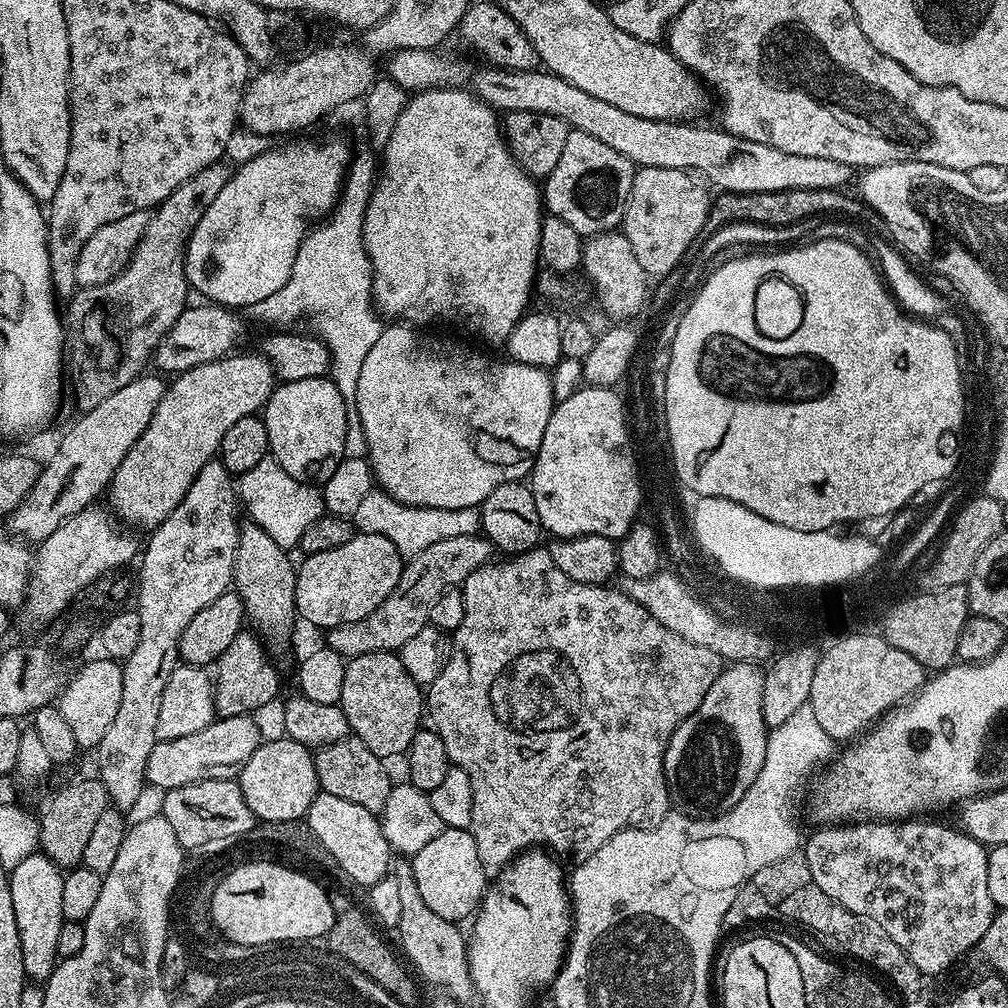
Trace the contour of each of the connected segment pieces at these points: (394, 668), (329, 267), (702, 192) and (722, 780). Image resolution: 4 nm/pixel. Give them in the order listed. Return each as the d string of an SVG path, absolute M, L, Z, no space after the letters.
M375 652L353 656L345 663L340 709L346 714L351 735L357 736L381 758L403 757L414 734L422 727L426 696L421 685L406 674L396 652Z
M371 149L368 150L362 150L357 155L356 153L353 155L345 175L341 196L327 222L324 222L328 224L321 223L316 226L321 226L321 228L313 227L305 235L304 241L300 243L298 254L294 258L294 266L286 286L282 286L282 290L274 290L274 294L270 294L270 298L262 298L262 302L254 302L246 310L249 317L252 315L254 319L261 320L264 324L276 324L272 326L296 326L292 324L298 323L299 320L309 320L312 323L311 331L328 347L332 355L330 379L338 386L344 403L349 405L346 410L348 429L346 430L344 455L348 458L360 459L367 457L368 443L362 430L362 420L358 418L358 410L352 406L355 405L358 394L358 374L362 371L362 362L366 362L366 354L370 354L374 342L378 342L378 338L386 327L381 313L376 311L372 303L372 263L369 262L369 256L364 252L365 208L378 174L377 155L375 158L372 154L374 152Z
M636 168L624 207L622 231L634 249L634 258L638 258L648 277L661 278L681 267L683 255L706 222L710 203L707 191L709 189L689 171Z
M752 662L729 663L721 671L714 686L706 690L702 706L698 706L698 710L682 721L678 730L674 730L664 755L664 777L668 783L668 798L675 811L697 818L722 816L738 806L738 802L742 802L742 794L754 786L758 770L762 770L762 762L766 758L766 742L770 731L762 718L764 672L756 668L759 667Z

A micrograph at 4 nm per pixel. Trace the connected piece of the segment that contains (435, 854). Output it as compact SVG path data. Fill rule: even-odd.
M445 828L438 838L434 838L427 846L422 846L416 856L410 860L414 870L414 882L418 882L418 894L422 894L422 902L434 910L434 914L453 922L467 921L479 908L486 891L486 869L482 858L478 858L478 846L474 842L471 831L467 828Z

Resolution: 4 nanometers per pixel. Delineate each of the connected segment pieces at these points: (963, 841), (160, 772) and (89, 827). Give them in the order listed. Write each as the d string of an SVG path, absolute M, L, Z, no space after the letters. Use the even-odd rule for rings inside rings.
M864 818L859 822L820 826L815 829L817 832L809 840L807 837L803 841L802 851L810 866L812 883L818 886L818 890L822 890L822 894L830 894L830 898L834 898L834 902L838 902L838 906L846 906L846 910L878 922L878 926L882 926L882 930L886 930L886 934L890 934L890 938L894 938L894 942L898 942L898 946L902 946L902 950L906 950L910 962L914 962L914 966L918 966L918 970L923 972L925 977L932 978L939 972L946 971L955 960L962 959L971 948L973 951L979 945L982 934L986 934L986 930L990 930L990 922L996 917L998 909L990 898L990 886L986 886L988 848L967 836L959 827L947 828L944 824L927 824L924 820L927 819L909 818L893 822Z
M228 718L213 720L206 730L198 730L198 734L186 734L186 738L173 740L157 740L154 750L150 750L150 762L146 762L144 771L147 783L159 790L186 786L190 782L203 780L231 780L237 775L237 766L248 759L249 745L236 744L232 736L244 736L248 728L244 722L236 723Z
M98 778L76 780L65 788L60 788L48 800L44 813L39 813L40 846L39 851L52 857L61 869L71 870L81 863L86 854L86 842L94 830L102 810L110 807L106 786Z

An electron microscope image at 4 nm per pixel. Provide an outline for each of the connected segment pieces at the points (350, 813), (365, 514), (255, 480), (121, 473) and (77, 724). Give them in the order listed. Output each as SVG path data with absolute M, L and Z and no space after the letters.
M319 791L308 811L306 824L311 835L322 842L332 859L355 884L371 886L383 876L389 875L394 853L386 842L386 834L382 834L377 813L365 810L355 802L346 802L346 798L337 798L335 794Z
M371 488L361 505L352 515L352 521L359 533L380 534L390 539L399 550L401 557L412 559L443 539L475 535L480 529L480 512L477 507L464 507L458 510L441 508L410 507L397 502L381 488Z
M271 458L258 462L258 466L254 466L254 470L239 473L238 500L247 519L262 530L266 530L266 534L270 534L270 538L274 538L274 542L278 542L278 546L282 546L286 550L295 549L302 538L302 530L306 530L306 526L310 526L310 522L318 522L318 518L325 515L326 512L319 487L303 484L290 478L290 474L286 474L286 470L282 470L282 466L278 466L278 462Z
M229 354L223 360L194 366L179 373L173 379L176 381L165 387L164 397L154 410L154 418L150 418L150 426L146 426L146 430L142 430L142 438L138 438L138 442L130 446L126 458L122 458L118 470L112 475L112 483L106 489L106 500L109 500L107 503L123 523L128 522L130 524L127 525L130 526L140 524L146 528L153 528L162 523L174 512L178 502L186 498L186 490L190 490L198 470L202 470L202 466L206 466L209 460L219 453L226 430L230 430L230 426L234 426L238 418L257 415L268 403L270 394L278 383L275 368L262 354L240 355Z
M107 658L88 660L80 669L73 671L58 697L58 706L74 733L77 749L95 750L102 738L106 738L106 730L114 723L118 715L118 706L122 702L123 667L117 661Z

